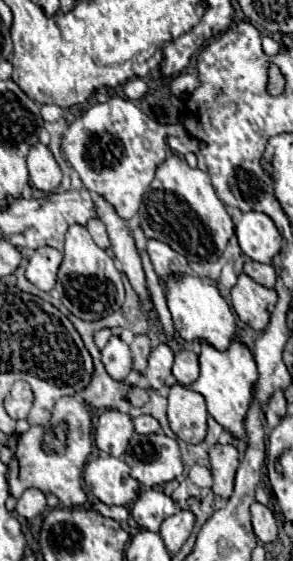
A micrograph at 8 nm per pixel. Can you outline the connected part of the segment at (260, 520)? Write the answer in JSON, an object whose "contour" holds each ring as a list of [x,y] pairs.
{"contour":[[[255,502],[251,506],[251,522],[253,522],[255,536],[261,544],[269,544],[277,538],[277,522],[267,506]]]}

